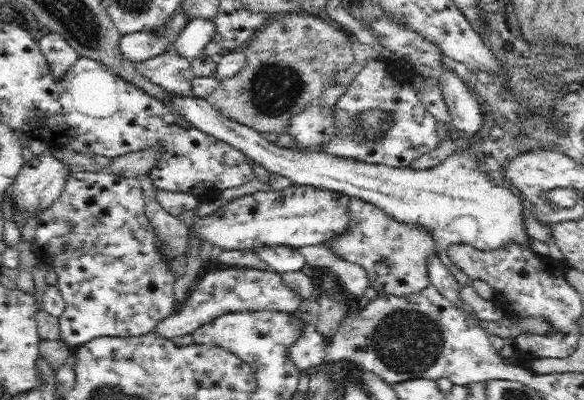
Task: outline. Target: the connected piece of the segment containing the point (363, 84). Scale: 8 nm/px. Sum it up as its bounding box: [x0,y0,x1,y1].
[320,59,442,168]

